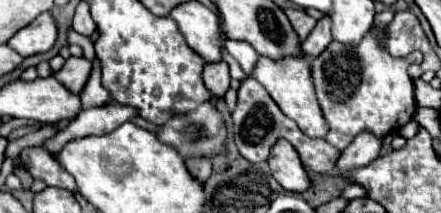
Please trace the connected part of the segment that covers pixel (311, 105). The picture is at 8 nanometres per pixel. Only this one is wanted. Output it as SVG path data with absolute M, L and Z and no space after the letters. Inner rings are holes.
M299 55L299 57L283 57L279 61L271 61L269 57L259 57L251 75L269 91L269 95L279 105L279 109L289 119L293 119L307 137L317 139L317 137L327 135L329 129L327 129L325 117L323 117L321 107L319 107L317 97L315 97L313 79L311 79L311 63L309 63L307 57L303 57L303 55Z

